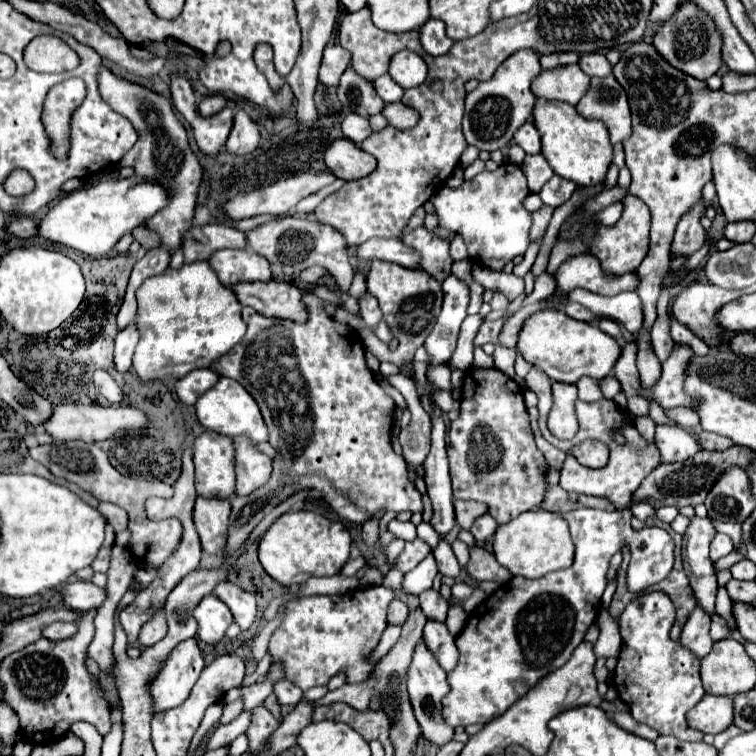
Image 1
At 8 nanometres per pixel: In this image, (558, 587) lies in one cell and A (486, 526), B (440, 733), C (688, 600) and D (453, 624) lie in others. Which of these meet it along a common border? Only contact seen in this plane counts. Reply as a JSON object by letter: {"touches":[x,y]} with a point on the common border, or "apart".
{"A":"apart","B":{"touches":[441,703]},"C":{"touches":[673,562]},"D":{"touches":[464,625]}}

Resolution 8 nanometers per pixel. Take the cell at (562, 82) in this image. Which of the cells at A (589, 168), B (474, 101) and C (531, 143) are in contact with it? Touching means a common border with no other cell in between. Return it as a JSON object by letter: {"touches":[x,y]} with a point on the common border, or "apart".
{"A":{"touches":[557,100]},"B":{"touches":[531,84]},"C":"apart"}

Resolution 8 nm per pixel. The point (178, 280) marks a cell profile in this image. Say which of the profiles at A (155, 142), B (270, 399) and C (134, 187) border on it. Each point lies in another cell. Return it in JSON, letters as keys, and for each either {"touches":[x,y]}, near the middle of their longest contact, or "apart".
{"A":{"touches":[140,286]},"B":{"touches":[238,342]},"C":"apart"}

